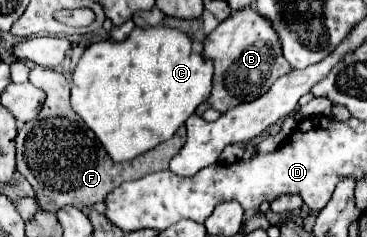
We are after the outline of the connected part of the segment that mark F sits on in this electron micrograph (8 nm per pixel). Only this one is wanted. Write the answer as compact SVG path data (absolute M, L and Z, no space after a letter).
M33 66L29 72L29 82L45 90L47 100L39 116L27 122L17 132L17 170L29 180L45 210L57 212L63 206L85 208L103 202L105 196L119 184L127 180L139 180L151 172L167 170L169 160L185 144L185 126L181 126L181 130L177 130L177 134L169 142L163 142L161 146L141 154L139 158L115 164L105 148L93 140L95 134L73 112L69 104L69 82L61 72Z

